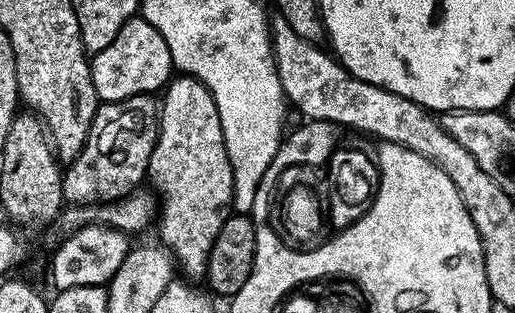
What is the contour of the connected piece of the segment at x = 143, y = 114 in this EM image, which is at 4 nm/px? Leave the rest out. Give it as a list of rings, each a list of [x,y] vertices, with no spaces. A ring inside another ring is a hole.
[[[153,96],[129,97],[99,104],[90,134],[76,159],[62,174],[62,196],[78,207],[109,205],[127,197],[147,180],[158,138],[160,105]]]

